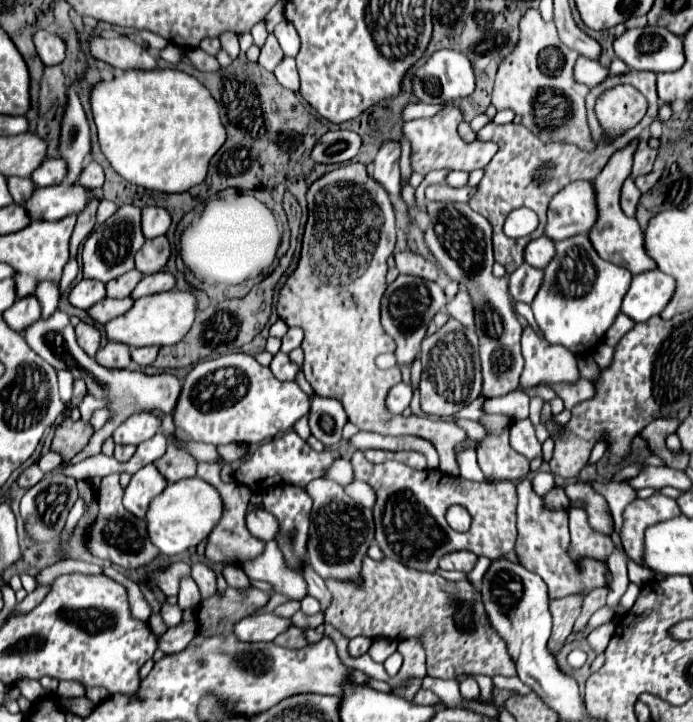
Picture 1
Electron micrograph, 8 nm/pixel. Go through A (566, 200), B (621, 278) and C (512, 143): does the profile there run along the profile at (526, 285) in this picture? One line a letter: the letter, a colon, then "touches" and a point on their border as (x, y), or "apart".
A: apart
B: touches (539, 288)
C: touches (516, 269)

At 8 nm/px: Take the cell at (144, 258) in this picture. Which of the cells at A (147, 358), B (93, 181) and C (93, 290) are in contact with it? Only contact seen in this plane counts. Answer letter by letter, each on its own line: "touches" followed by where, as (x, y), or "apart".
A: apart
B: apart
C: apart

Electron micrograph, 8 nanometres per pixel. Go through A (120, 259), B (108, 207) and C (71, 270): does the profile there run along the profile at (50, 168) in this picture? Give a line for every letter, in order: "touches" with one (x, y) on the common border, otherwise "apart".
A: apart
B: apart
C: apart

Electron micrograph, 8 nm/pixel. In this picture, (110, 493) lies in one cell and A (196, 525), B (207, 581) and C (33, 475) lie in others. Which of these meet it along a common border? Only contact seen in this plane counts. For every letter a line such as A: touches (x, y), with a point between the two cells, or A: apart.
A: touches (149, 537)
B: apart
C: apart

